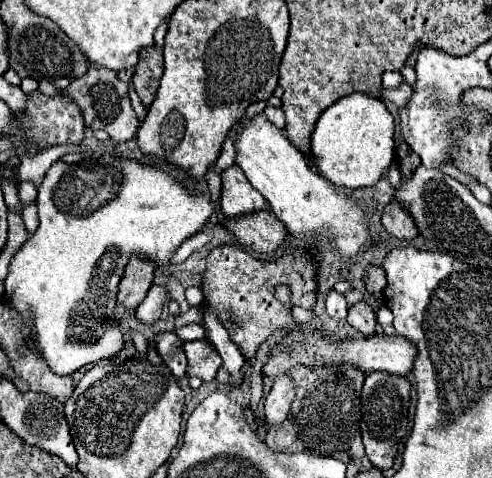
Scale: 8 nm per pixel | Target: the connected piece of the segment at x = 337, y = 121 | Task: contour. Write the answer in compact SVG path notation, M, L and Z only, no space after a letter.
M351 93L327 107L317 119L307 161L337 187L371 187L394 162L394 129L394 118L381 99L373 99L365 93Z

